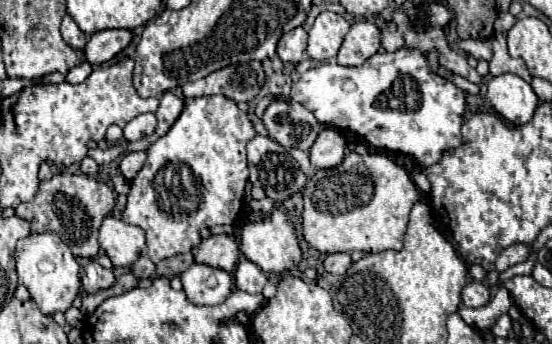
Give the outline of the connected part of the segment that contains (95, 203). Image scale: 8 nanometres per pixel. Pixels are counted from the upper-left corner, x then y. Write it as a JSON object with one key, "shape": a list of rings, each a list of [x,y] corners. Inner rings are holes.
{"shape":[[[56,174],[54,178],[40,182],[42,190],[30,200],[16,206],[16,216],[30,222],[32,232],[54,232],[58,234],[72,250],[74,256],[94,258],[98,254],[98,230],[102,220],[112,212],[116,194],[114,190],[90,176],[84,174]]]}

